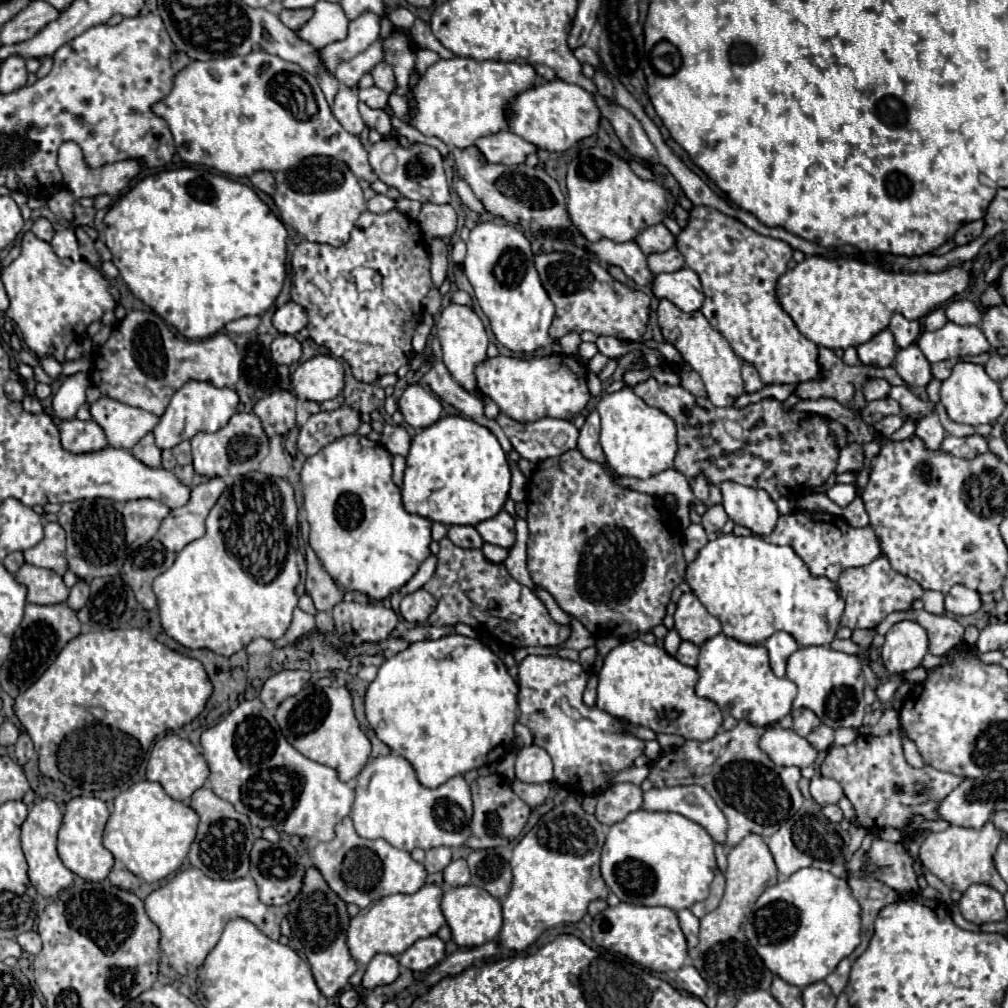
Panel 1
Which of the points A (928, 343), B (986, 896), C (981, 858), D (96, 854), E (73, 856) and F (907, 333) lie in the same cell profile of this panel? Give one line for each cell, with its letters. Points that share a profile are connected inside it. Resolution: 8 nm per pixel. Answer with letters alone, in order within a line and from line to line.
A
B
C
D E
F

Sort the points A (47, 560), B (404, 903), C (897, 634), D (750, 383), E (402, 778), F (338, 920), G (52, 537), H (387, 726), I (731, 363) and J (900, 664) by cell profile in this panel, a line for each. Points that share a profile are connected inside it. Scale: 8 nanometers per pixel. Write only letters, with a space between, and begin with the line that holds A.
A G
B
C J
D
E
F
H
I

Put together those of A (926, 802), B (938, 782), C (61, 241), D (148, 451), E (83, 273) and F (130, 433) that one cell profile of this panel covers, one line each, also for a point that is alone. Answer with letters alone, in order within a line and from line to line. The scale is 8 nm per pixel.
A B
C
D
E
F

